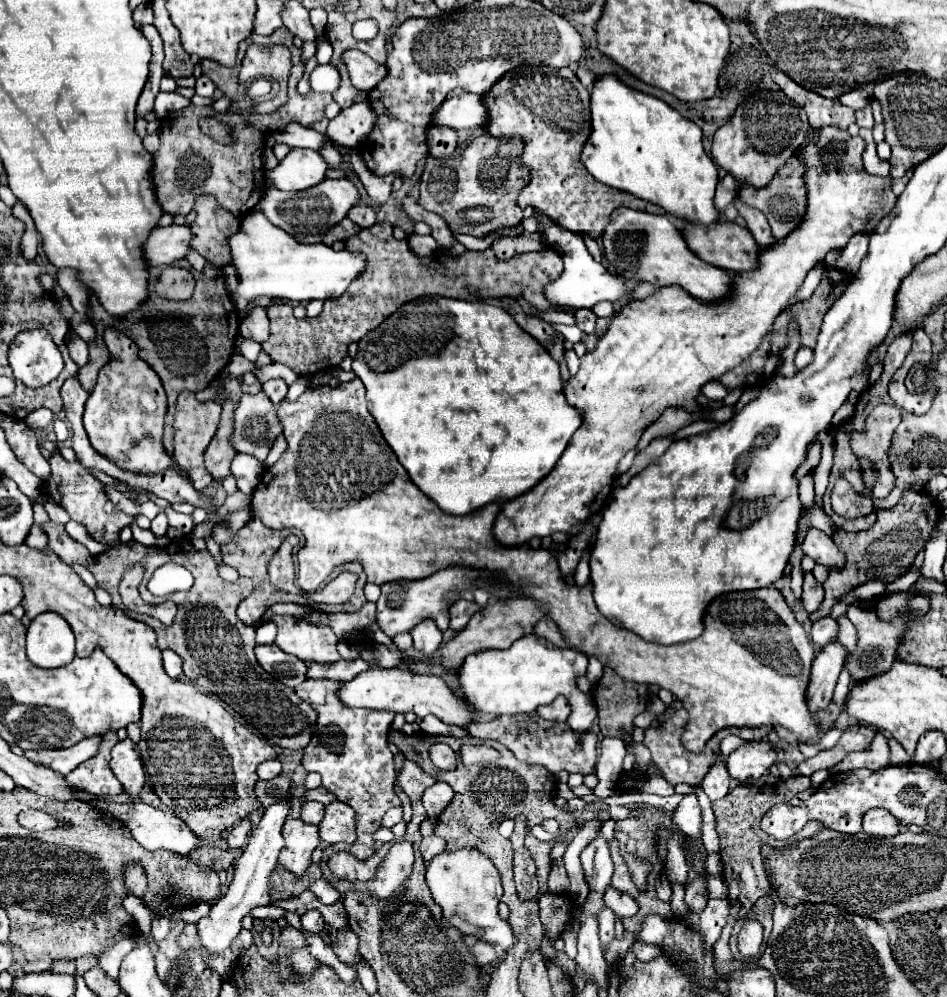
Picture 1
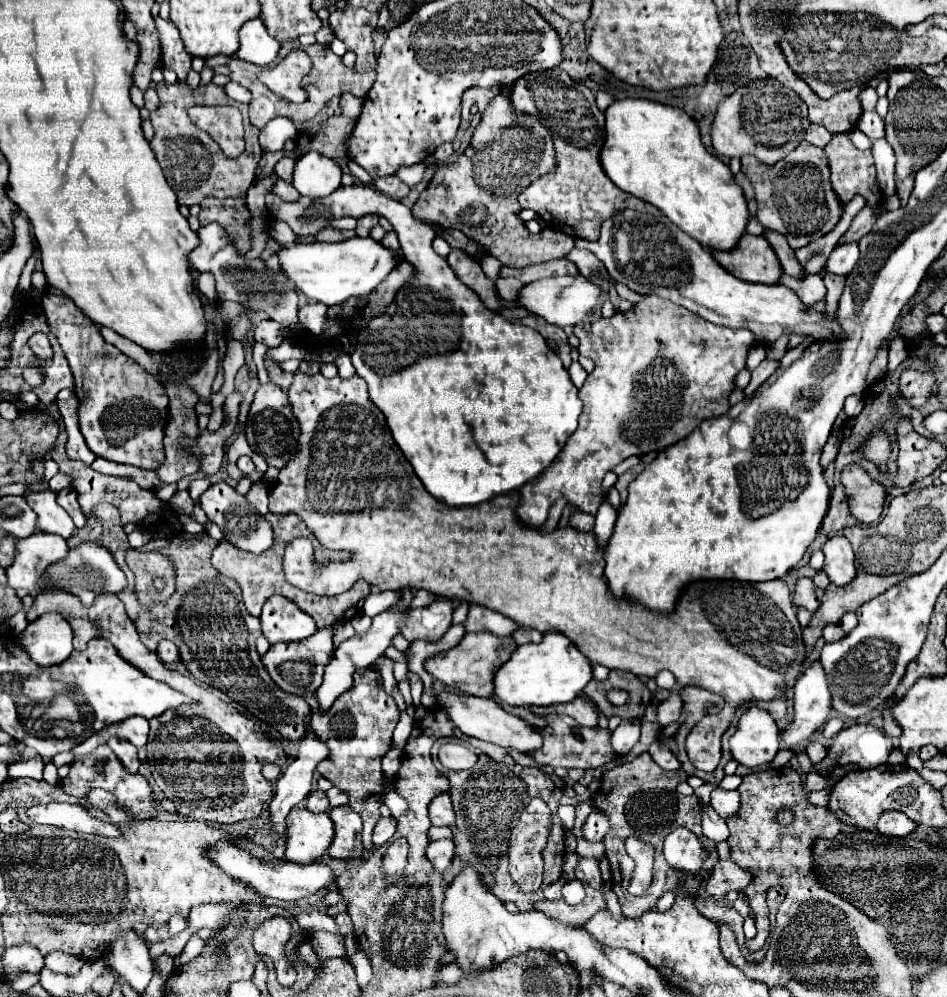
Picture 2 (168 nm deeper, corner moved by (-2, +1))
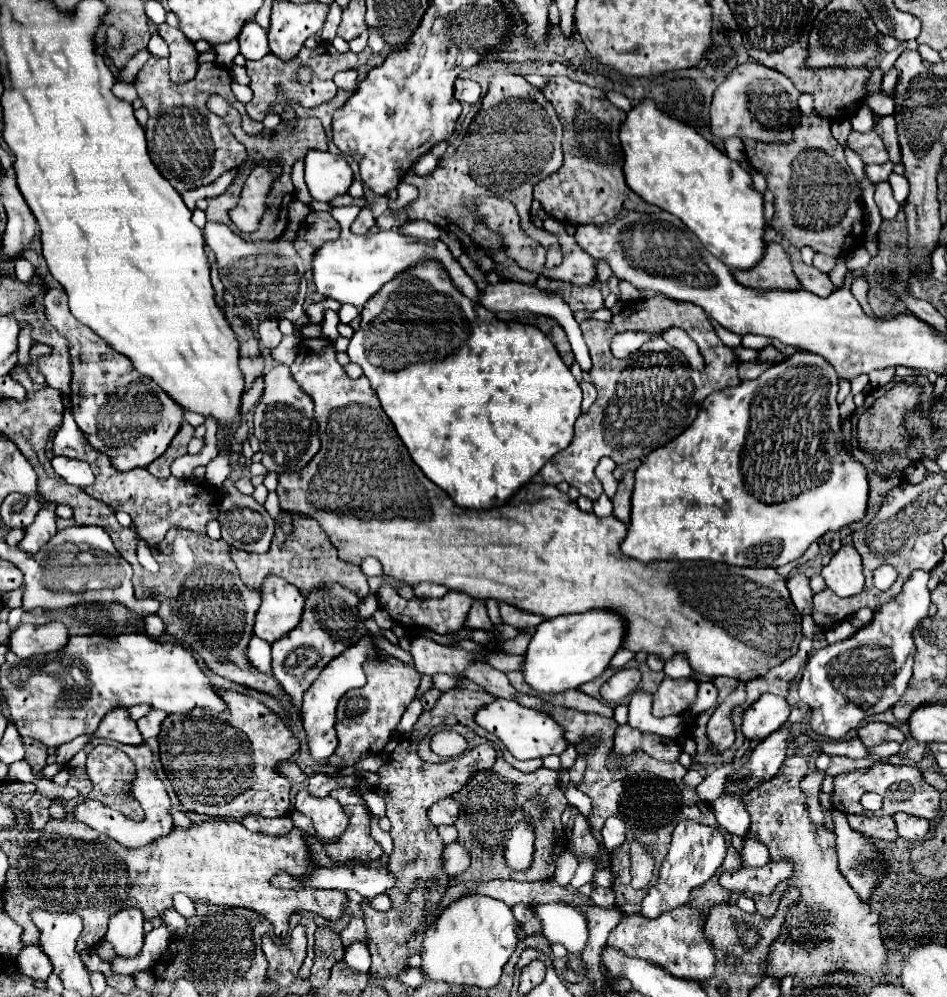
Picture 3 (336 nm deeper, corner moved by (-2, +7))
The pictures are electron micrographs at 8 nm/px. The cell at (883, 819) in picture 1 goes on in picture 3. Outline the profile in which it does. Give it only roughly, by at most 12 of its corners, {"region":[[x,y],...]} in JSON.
{"region":[[896,813],[898,835],[908,841],[922,841],[930,821]]}

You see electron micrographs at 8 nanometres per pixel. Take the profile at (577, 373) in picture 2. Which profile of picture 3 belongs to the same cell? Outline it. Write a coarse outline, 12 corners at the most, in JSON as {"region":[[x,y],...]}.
{"region":[[580,383],[584,391],[582,413],[590,409],[596,399],[596,389],[590,383]]}

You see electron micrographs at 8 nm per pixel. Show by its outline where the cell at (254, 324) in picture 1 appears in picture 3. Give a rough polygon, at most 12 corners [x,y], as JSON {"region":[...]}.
{"region":[[264,319],[258,325],[260,343],[276,349],[282,333],[276,319]]}

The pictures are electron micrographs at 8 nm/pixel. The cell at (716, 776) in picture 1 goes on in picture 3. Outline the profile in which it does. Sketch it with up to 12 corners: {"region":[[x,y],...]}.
{"region":[[722,795],[712,803],[716,821],[746,839],[750,815],[740,799]]}

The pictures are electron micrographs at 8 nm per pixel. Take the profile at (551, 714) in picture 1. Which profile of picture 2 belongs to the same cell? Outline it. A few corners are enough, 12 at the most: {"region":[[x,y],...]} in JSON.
{"region":[[582,697],[560,703],[558,713],[582,727],[596,727],[598,713]]}

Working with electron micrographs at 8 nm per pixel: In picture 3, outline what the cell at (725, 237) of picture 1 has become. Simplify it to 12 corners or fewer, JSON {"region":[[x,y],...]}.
{"region":[[768,243],[760,265],[734,271],[740,285],[758,291],[802,287],[786,251]]}

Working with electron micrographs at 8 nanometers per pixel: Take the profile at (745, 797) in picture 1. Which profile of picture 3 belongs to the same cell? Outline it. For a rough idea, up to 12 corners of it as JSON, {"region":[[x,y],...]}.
{"region":[[804,757],[744,797],[750,839],[802,893],[774,979],[886,965],[878,915],[806,817]]}

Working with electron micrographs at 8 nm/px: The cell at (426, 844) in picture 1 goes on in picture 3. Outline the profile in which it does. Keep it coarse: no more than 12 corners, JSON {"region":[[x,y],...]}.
{"region":[[460,843],[444,847],[444,869],[450,877],[470,867],[470,853]]}

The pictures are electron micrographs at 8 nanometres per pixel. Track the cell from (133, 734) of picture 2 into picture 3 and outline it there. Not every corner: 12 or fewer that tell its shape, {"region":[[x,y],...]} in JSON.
{"region":[[152,709],[138,719],[144,741],[160,733],[166,713]]}

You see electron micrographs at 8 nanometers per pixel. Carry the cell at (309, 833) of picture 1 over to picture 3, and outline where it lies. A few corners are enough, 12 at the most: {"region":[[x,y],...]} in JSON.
{"region":[[308,789],[294,797],[294,809],[314,821],[322,841],[336,841],[348,827],[342,805]]}

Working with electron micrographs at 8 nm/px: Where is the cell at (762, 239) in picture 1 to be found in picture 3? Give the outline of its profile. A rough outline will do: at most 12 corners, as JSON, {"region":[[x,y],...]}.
{"region":[[796,263],[794,273],[806,291],[828,297],[834,291],[828,275]]}

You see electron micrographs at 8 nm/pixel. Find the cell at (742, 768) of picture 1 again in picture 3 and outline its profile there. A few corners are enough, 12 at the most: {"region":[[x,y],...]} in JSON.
{"region":[[762,695],[742,719],[746,739],[766,739],[790,715],[784,697]]}

